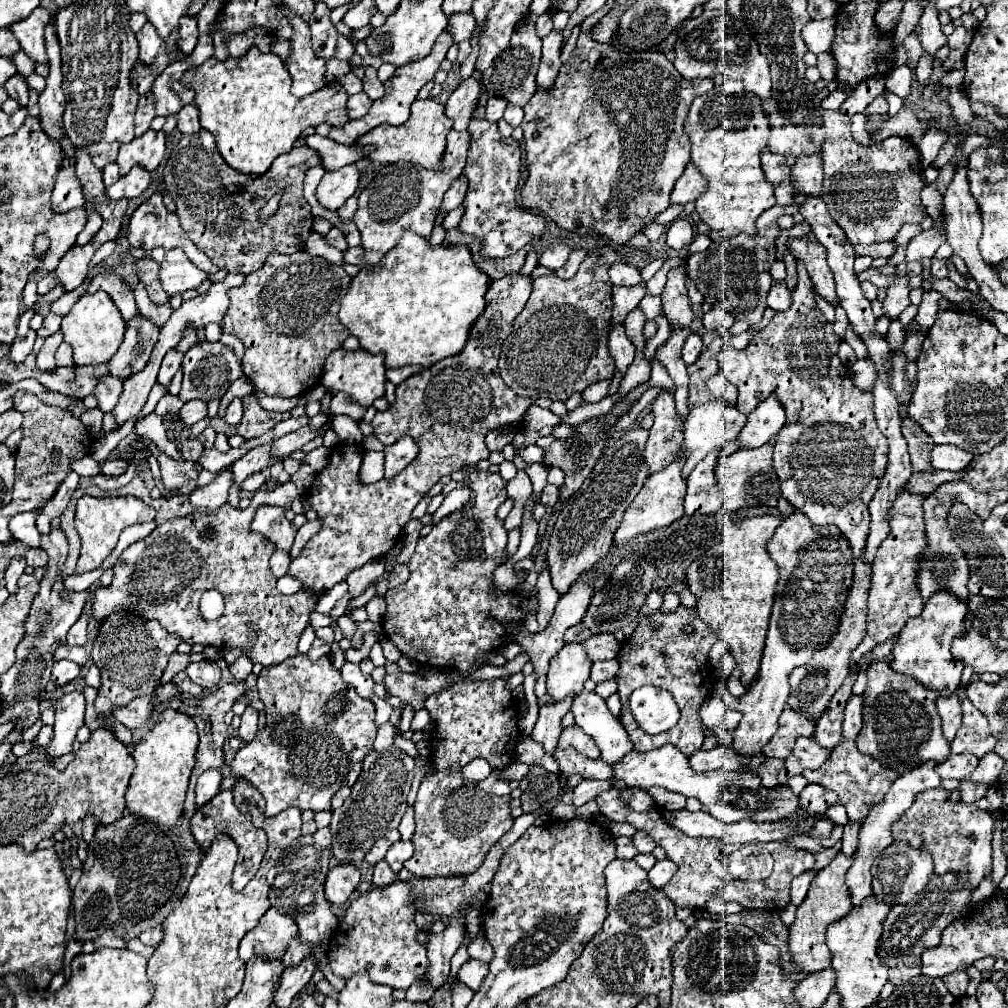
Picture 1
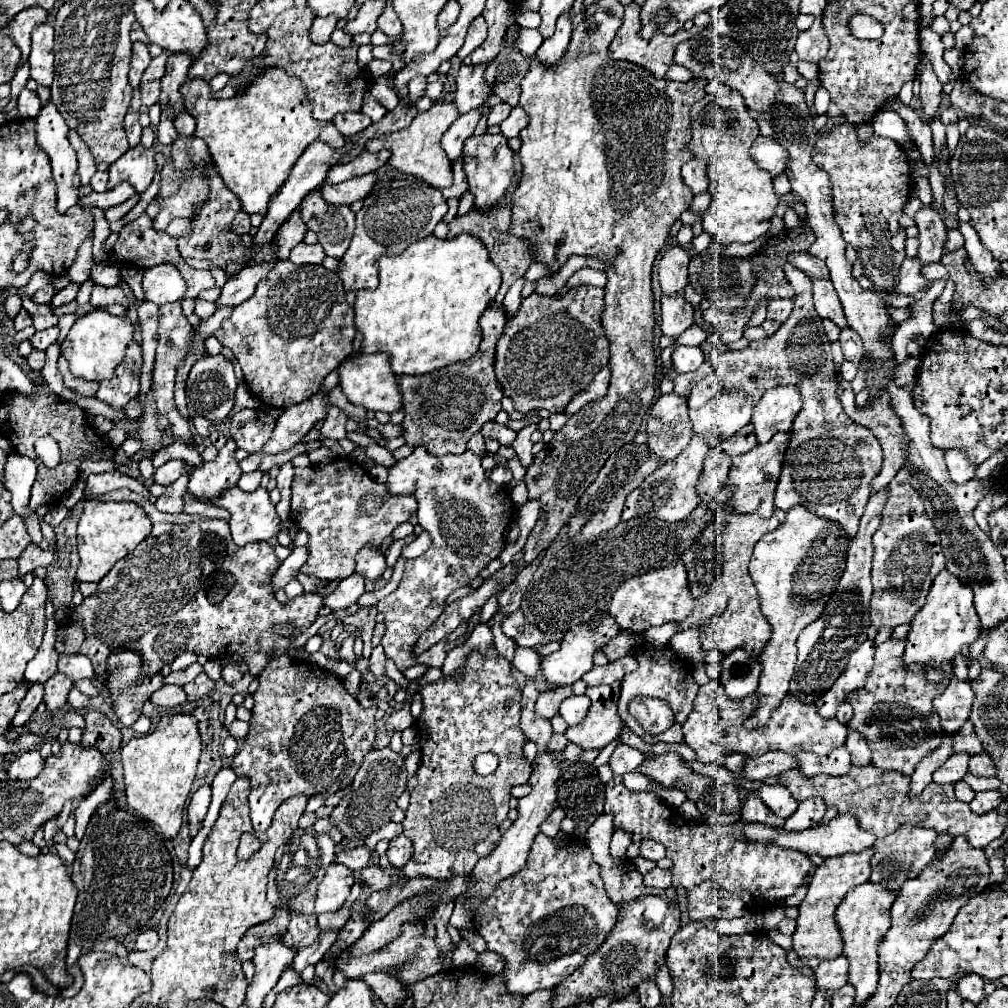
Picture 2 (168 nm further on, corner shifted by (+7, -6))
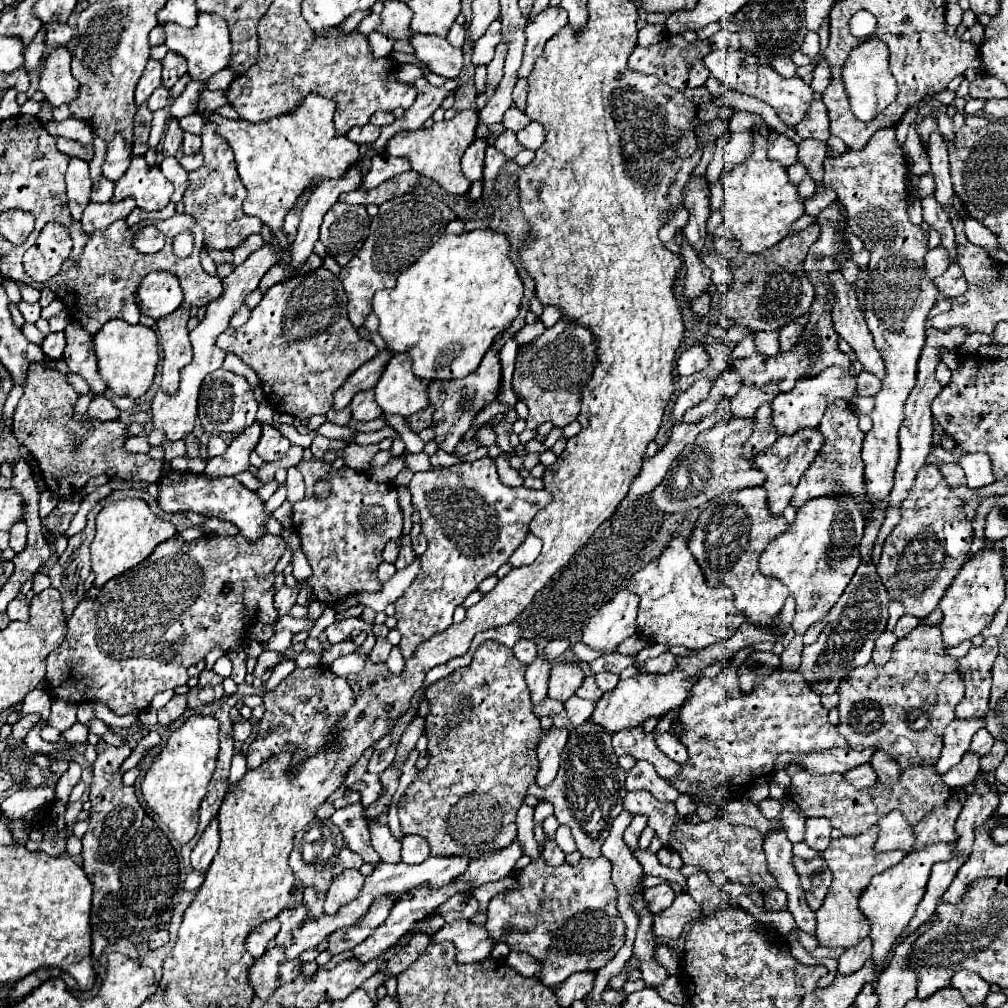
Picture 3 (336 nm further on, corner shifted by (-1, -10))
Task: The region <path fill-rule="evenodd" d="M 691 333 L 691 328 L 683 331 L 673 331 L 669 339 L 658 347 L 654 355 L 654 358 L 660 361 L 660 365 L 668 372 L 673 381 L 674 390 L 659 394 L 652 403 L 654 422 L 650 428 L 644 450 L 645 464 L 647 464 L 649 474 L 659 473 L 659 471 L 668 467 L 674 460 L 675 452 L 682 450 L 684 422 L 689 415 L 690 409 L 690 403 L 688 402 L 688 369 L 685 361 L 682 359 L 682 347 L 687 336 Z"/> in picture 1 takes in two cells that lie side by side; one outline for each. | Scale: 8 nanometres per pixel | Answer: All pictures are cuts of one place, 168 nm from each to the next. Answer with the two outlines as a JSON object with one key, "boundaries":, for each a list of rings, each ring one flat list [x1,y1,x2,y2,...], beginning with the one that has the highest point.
{"boundaries":[[[691,328,683,331,673,331,669,339,658,347,654,358,668,372,673,381,674,404,679,422,685,422,689,415,690,403,688,402,688,369,682,359,682,347,687,336,692,333]],[[672,392,659,394,654,399,652,405,654,422,650,428,644,450,645,464,647,464,649,474,659,473,659,471,665,469,665,467,668,467,673,462,675,452,682,450,682,438,684,434,684,422,679,422,678,420]]]}

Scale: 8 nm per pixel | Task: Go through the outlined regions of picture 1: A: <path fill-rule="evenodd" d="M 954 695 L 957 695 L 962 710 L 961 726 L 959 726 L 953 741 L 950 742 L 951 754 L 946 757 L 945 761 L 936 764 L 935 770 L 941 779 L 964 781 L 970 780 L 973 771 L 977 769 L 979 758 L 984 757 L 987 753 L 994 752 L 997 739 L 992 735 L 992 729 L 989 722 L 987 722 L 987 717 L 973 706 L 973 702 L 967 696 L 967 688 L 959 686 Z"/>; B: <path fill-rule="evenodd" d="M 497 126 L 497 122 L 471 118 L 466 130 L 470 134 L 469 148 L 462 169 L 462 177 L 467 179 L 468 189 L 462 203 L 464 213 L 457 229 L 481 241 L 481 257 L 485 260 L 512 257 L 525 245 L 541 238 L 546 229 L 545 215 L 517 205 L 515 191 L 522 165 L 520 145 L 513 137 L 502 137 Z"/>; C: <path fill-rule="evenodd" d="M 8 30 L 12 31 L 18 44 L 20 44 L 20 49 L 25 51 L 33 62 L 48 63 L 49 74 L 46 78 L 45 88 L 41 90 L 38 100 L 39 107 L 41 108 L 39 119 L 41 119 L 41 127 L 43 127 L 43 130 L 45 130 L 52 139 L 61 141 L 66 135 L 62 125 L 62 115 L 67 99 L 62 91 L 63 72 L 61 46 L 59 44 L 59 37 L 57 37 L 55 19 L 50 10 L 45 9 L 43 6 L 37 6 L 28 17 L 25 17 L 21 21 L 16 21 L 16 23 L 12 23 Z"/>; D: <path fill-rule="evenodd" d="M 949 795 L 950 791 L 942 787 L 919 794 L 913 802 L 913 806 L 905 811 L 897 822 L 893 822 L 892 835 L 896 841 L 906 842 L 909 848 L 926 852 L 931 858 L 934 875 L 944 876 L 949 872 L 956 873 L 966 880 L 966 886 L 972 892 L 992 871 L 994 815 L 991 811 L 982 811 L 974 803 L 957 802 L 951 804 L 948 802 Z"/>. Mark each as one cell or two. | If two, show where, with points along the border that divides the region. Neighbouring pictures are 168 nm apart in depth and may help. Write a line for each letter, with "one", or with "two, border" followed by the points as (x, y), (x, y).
A: two, border (951, 752), (968, 751), (978, 758)
B: one
C: two, border (52, 16), (43, 28), (48, 62)
D: one

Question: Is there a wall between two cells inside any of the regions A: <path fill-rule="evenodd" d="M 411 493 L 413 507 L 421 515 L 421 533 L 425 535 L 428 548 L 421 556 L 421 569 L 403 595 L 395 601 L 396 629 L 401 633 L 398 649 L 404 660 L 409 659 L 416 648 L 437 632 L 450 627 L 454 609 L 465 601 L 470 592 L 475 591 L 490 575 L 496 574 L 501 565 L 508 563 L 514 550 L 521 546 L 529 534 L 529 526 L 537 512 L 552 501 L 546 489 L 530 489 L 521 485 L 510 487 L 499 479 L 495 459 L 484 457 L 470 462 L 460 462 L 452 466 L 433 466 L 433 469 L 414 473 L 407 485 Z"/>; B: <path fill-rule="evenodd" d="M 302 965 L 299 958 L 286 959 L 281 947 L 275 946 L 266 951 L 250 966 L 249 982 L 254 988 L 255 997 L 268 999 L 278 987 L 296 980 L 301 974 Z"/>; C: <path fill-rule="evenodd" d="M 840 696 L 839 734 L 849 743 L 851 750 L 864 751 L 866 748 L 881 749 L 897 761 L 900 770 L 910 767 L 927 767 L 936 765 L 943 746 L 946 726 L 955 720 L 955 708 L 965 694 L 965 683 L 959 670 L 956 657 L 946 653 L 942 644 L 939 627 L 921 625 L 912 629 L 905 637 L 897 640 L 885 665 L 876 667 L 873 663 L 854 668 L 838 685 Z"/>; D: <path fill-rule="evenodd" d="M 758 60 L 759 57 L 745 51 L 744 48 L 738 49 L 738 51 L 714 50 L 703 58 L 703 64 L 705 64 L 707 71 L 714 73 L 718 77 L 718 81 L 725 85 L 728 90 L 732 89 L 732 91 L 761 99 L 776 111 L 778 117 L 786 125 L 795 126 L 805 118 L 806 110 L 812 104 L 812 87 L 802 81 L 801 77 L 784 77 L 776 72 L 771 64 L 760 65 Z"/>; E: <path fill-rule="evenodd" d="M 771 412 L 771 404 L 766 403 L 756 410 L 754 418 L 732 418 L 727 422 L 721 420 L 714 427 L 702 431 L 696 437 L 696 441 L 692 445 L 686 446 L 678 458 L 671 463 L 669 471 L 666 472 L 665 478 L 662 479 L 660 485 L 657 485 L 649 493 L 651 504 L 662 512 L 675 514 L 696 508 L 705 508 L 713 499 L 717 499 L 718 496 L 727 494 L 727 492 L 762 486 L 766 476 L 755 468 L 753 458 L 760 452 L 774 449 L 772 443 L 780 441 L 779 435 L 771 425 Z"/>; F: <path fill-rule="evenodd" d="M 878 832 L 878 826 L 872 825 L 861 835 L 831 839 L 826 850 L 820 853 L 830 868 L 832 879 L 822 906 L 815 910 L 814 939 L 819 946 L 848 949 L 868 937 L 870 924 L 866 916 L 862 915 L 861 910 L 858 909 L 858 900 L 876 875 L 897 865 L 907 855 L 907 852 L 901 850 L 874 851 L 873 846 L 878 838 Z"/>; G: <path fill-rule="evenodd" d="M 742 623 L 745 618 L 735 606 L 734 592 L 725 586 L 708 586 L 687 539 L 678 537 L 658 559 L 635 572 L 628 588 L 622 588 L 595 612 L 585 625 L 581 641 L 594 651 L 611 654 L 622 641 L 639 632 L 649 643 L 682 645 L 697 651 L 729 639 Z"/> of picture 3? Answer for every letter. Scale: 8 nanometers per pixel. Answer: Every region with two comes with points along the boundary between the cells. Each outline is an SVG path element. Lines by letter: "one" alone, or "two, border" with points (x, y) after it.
A: one
B: one
C: one
D: one
E: two, border (753, 418), (751, 432), (741, 447), (742, 455), (752, 459)
F: one
G: two, border (626, 588), (638, 598), (636, 614), (637, 631)

